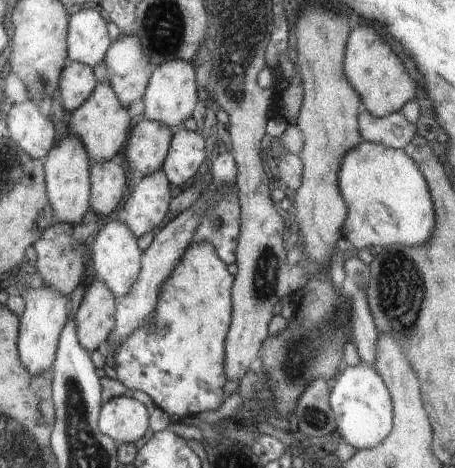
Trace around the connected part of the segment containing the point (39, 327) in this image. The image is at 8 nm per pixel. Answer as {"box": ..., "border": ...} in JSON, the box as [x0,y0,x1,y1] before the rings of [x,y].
{"box":[19,283,70,375],"border":[[[43,283],[41,286],[29,289],[30,295],[25,300],[23,314],[21,315],[19,347],[20,361],[25,370],[32,375],[41,375],[47,368],[53,366],[55,352],[59,348],[60,334],[63,333],[65,325],[68,324],[69,312],[67,304],[70,298],[61,294],[55,287]]]}

